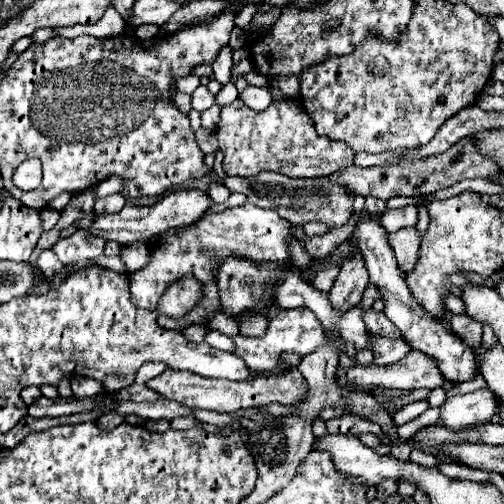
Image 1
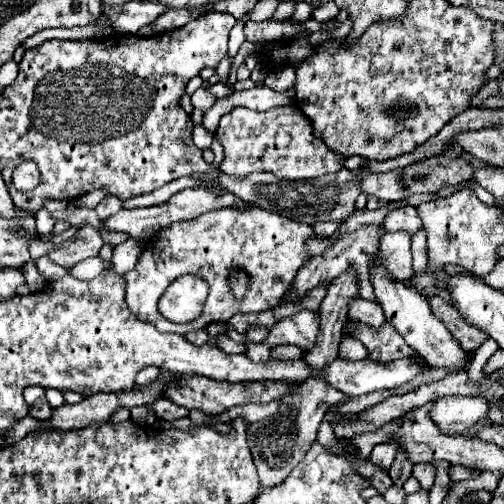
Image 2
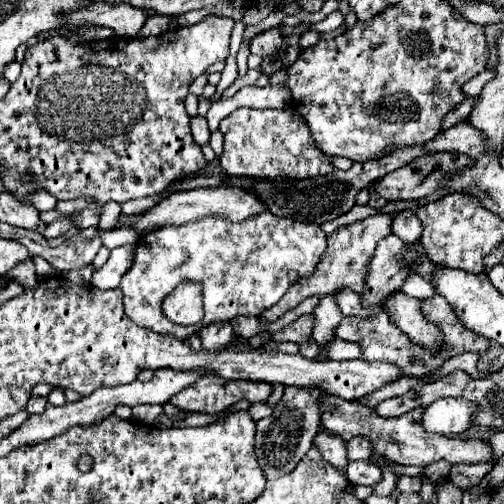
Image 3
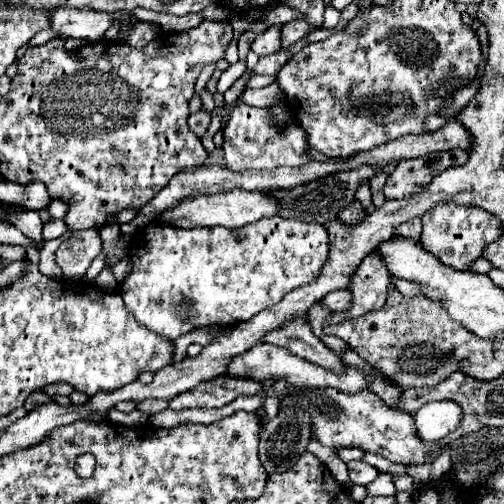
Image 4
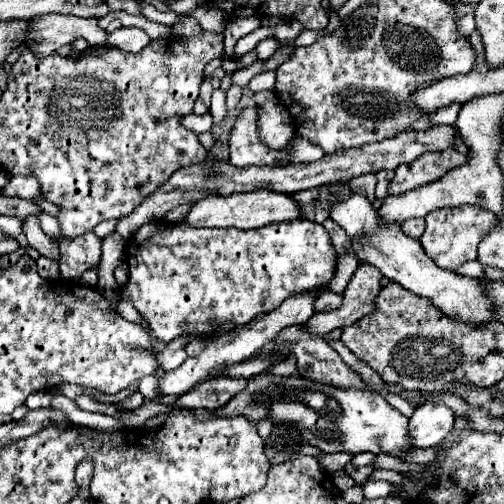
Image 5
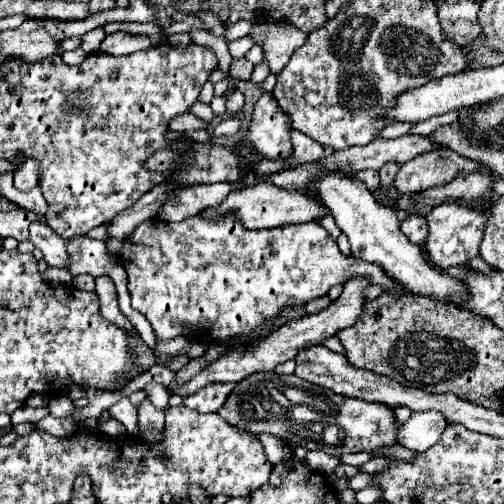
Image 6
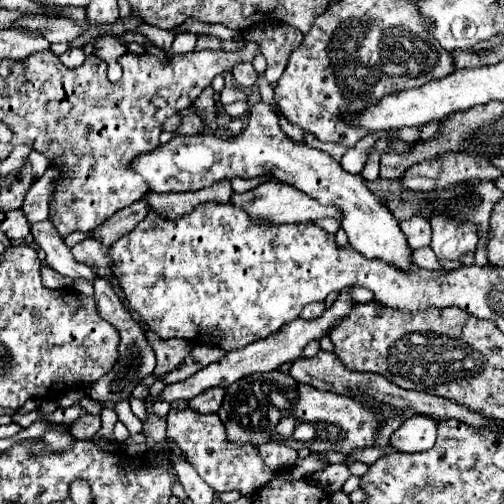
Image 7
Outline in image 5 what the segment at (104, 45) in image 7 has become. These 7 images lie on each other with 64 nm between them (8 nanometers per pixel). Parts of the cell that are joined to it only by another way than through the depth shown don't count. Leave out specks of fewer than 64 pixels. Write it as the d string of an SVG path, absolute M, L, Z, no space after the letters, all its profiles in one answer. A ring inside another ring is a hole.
M120 28L108 34L106 44L112 48L120 48L124 52L140 52L150 42L150 36L140 28Z

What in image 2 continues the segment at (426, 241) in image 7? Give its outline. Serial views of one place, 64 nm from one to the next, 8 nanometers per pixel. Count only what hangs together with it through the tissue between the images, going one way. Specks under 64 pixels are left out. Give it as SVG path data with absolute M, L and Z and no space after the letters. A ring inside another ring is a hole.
M406 206L406 208L398 208L398 210L388 212L388 216L384 218L384 224L382 224L382 226L386 228L386 232L404 230L404 232L408 232L410 236L414 236L414 234L422 228L422 220L418 218L416 208Z

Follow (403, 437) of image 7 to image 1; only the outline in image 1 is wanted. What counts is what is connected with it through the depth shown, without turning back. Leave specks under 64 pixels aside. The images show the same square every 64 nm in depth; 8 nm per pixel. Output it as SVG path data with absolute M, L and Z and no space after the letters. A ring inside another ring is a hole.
M482 388L470 394L446 398L440 406L440 422L450 430L464 430L490 422L496 414L498 402L490 388Z

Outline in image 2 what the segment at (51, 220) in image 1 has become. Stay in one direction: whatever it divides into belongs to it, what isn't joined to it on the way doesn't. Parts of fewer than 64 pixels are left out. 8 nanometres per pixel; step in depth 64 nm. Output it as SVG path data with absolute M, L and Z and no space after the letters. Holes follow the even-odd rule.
M42 208L40 212L36 212L34 218L36 218L36 230L38 230L40 234L50 234L50 232L52 232L54 222L52 222L50 214L48 214L44 208Z

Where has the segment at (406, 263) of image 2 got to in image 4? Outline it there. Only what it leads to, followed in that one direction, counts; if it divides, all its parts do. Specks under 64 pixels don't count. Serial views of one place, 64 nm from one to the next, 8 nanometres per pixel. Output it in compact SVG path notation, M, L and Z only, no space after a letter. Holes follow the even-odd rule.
M372 252L362 260L360 268L350 280L350 292L352 292L350 308L344 312L334 312L334 316L328 318L326 326L342 324L344 320L352 320L370 310L378 310L384 304L390 286L392 280L390 280L390 272L384 266L384 260L380 260L380 256Z

